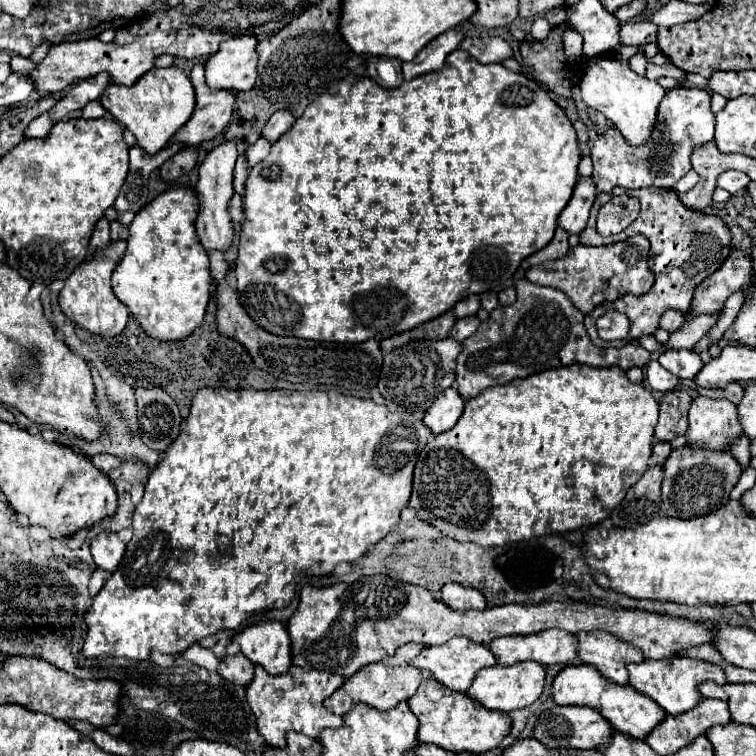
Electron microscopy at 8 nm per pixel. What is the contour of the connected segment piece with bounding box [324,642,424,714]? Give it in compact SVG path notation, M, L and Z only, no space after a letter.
M410 642L410 644L400 646L400 650L392 658L388 658L388 662L376 662L372 666L364 666L364 670L358 670L352 678L348 678L344 682L344 686L340 690L336 690L336 694L326 698L324 706L328 710L332 710L334 714L346 714L356 704L366 704L366 706L372 706L372 708L378 708L378 710L390 710L398 702L410 700L416 694L424 676L418 668L410 666L408 660L416 658L416 654L420 654L422 648L424 648L424 644L412 644Z

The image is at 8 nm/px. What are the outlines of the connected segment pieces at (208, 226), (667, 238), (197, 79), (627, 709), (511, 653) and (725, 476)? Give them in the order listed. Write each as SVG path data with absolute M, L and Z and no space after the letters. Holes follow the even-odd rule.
M222 142L216 146L212 152L208 152L206 160L200 164L200 174L198 174L198 200L200 200L200 212L196 220L196 232L200 236L200 242L206 250L220 250L226 252L232 246L234 238L234 226L232 218L228 214L228 202L234 194L232 190L232 176L234 176L234 164L236 164L236 144L234 142Z
M642 188L642 190L628 190L626 194L632 194L634 198L638 198L642 208L640 208L636 222L632 222L624 230L624 234L626 236L644 234L650 240L648 266L656 274L656 282L650 288L650 292L646 292L642 296L622 296L616 302L604 302L592 314L586 316L586 320L584 320L586 332L598 348L620 348L620 346L626 346L634 338L640 338L644 334L652 334L658 328L660 316L666 310L678 310L678 312L686 314L690 308L696 286L704 278L714 274L724 264L724 260L728 258L728 252L730 252L728 226L718 216L702 214L702 212L688 210L686 206L682 206L682 202L674 190ZM608 310L618 310L628 316L630 332L628 332L626 340L606 342L596 334L596 328L594 328L596 320Z
M196 64L190 72L190 80L196 92L196 106L190 120L170 138L164 148L180 144L186 148L198 148L202 142L216 138L224 132L234 110L234 92L230 90L208 90L204 82L204 66Z
M580 664L580 666L566 666L554 680L552 686L552 698L556 704L566 704L566 706L588 706L592 710L598 710L618 732L630 734L632 738L644 740L664 718L664 710L652 702L646 694L636 694L632 686L620 686L604 678L596 668L590 664Z
M544 630L540 634L528 636L508 636L496 638L490 644L502 666L534 660L544 666L548 664L572 664L578 656L576 634L564 630Z
M690 446L672 450L670 458L664 464L664 482L662 482L662 512L674 518L698 518L706 516L730 498L732 488L736 486L742 470L732 454L716 454L710 450L694 450Z

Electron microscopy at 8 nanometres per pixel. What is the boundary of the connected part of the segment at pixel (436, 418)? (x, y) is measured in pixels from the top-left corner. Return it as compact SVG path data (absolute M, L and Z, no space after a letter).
M448 388L426 410L422 422L432 430L432 434L442 434L454 428L454 424L462 416L462 408L464 400L460 398L460 394L456 394L456 388Z

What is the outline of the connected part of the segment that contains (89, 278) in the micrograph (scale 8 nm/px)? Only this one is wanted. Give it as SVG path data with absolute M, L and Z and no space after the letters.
M112 242L106 246L106 250L102 250L100 254L96 254L96 258L92 258L90 262L82 262L82 266L78 266L66 280L58 304L62 308L62 312L66 314L66 318L70 318L74 324L78 324L80 328L92 332L92 334L100 334L100 336L118 336L124 332L126 322L128 322L128 308L114 296L112 286L110 286L110 276L116 268L116 264L122 260L122 254L126 252L126 242Z

